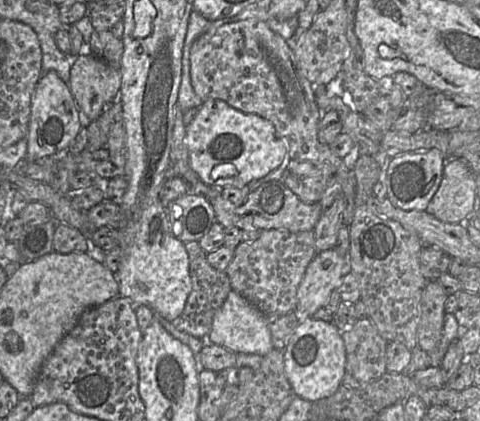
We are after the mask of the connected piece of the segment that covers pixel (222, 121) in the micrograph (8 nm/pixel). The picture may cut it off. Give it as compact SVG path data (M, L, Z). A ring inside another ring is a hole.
M221 99L204 101L185 131L185 144L192 170L205 184L219 189L224 186L244 187L279 167L287 156L287 145L277 135L270 121L256 114L239 111ZM223 163L233 164L236 174L214 180L211 177L212 168Z

